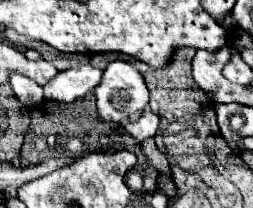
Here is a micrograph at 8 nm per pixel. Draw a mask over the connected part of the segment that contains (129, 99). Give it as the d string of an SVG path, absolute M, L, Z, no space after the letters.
M111 62L95 88L97 112L103 122L125 122L129 114L141 112L149 104L149 90L143 76L127 62Z

